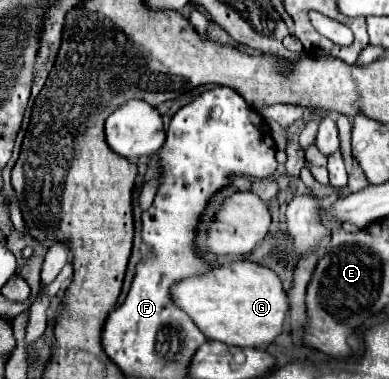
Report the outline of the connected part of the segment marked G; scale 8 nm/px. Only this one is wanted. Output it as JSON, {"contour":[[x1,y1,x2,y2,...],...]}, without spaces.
{"contour":[[238,260,222,266,212,266,206,274,188,276,170,288,174,304,184,310,206,338,230,346,260,346,270,344,282,334,286,318,286,294,280,278,254,262]]}

